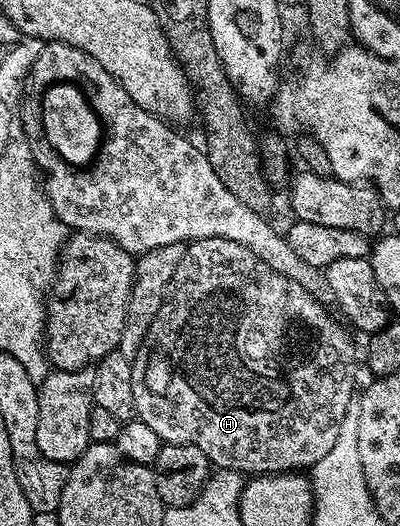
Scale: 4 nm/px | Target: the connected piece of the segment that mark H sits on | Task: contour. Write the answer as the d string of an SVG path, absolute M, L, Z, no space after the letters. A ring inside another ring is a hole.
M208 237L205 243L211 243L211 255L231 255L231 277L237 277L237 345L233 339L233 351L229 353L219 353L215 357L215 363L199 363L199 371L189 371L189 375L181 375L187 379L152 379L155 383L171 383L171 385L157 385L165 393L165 401L149 401L149 393L141 389L139 383L131 383L131 391L135 391L135 417L142 421L159 437L162 443L171 445L194 445L207 455L207 459L214 466L220 467L225 471L236 471L242 475L264 475L266 473L283 473L286 471L305 471L308 470L331 447L335 444L335 439L341 430L341 423L345 420L349 409L349 392L353 385L349 382L349 372L353 369L353 347L348 339L333 326L331 318L325 314L325 309L321 306L322 302L308 293L299 283L287 279L281 273L276 273L267 263L263 263L255 256L246 245L235 243L231 239L219 239L218 237Z

